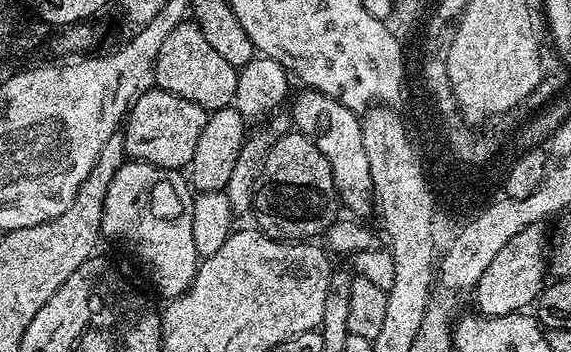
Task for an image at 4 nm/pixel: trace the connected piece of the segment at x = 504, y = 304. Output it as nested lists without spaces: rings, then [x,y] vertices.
[[[540,224],[527,225],[517,235],[513,235],[509,242],[497,251],[493,262],[486,268],[485,275],[478,280],[475,292],[477,303],[481,307],[480,312],[484,316],[500,317],[503,314],[522,312],[538,300],[545,284],[541,228]]]

